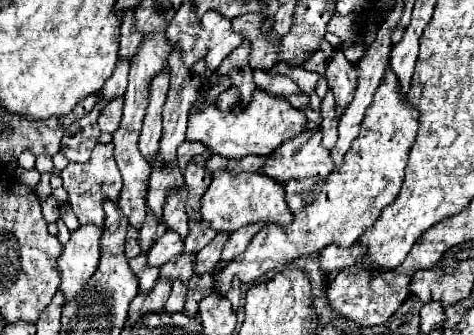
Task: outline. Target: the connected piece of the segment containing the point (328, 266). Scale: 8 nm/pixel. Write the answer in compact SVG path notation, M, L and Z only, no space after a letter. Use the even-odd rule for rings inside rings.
M330 245L328 249L324 249L320 255L318 255L318 261L320 261L320 269L324 275L332 277L334 273L342 271L342 269L348 269L356 263L360 263L364 259L364 251L360 249L360 245L352 245L348 249L338 249L338 245Z

